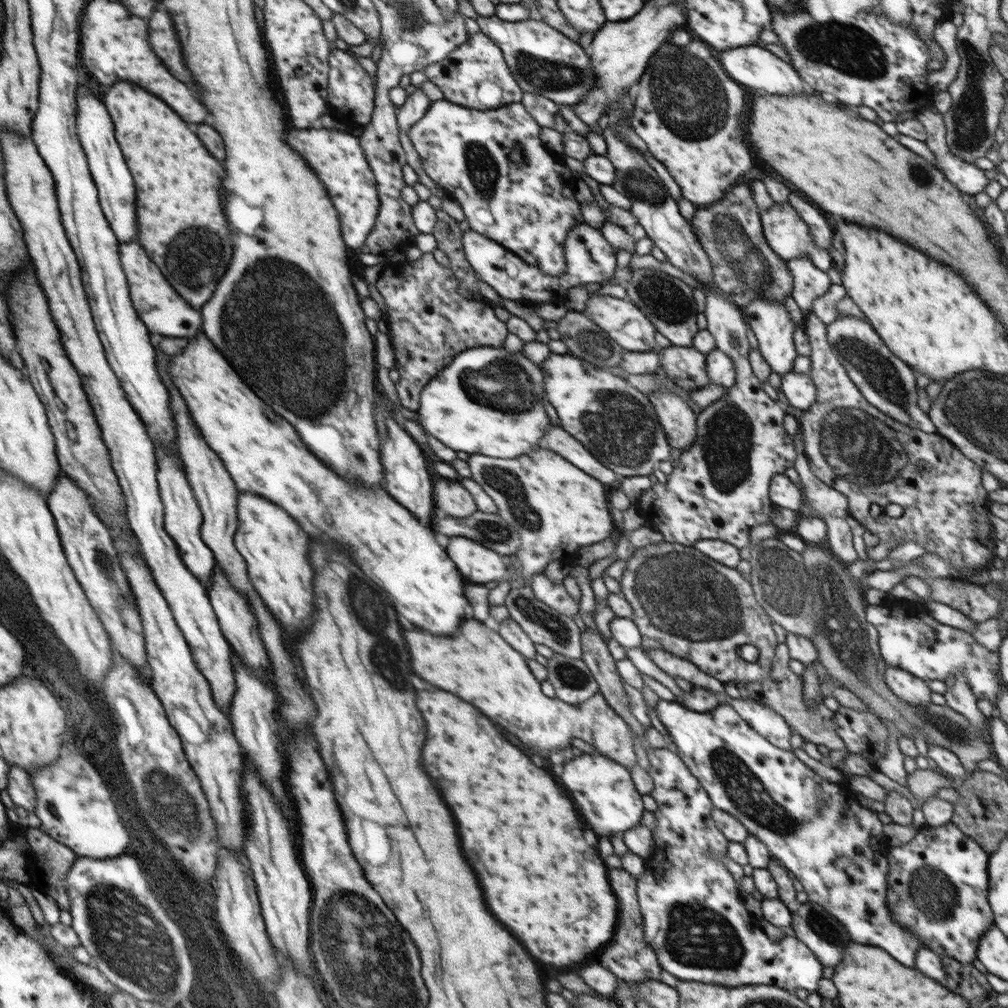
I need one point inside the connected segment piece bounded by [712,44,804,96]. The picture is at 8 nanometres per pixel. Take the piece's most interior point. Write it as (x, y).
(752, 65)

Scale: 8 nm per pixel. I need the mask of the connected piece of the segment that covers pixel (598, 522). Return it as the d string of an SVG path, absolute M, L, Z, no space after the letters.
M534 448L528 454L522 454L518 458L488 458L482 454L472 454L470 470L472 480L476 480L484 488L484 492L497 504L497 513L518 530L522 546L513 555L518 557L522 569L516 576L512 568L508 567L508 574L504 579L508 580L508 585L512 589L530 586L532 576L544 573L550 562L573 564L573 557L582 547L608 538L616 526L606 506L604 484L584 474L580 468L572 466L568 460L564 460L552 450Z

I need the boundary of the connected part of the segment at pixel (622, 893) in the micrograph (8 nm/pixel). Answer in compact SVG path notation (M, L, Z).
M622 867L614 868L610 870L610 886L620 904L620 918L618 918L618 930L614 934L614 942L610 942L610 948L600 954L600 964L612 971L618 979L630 984L659 980L663 968L658 962L656 953L644 938L643 916L637 901L637 878Z

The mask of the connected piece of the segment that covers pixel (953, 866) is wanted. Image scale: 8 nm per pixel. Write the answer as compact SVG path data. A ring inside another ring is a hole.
M952 822L940 827L927 824L918 829L915 838L904 846L889 848L887 854L889 871L886 880L886 906L891 917L911 930L926 948L946 954L962 963L972 963L977 958L981 936L995 924L994 913L989 905L989 853L972 838L960 831Z

